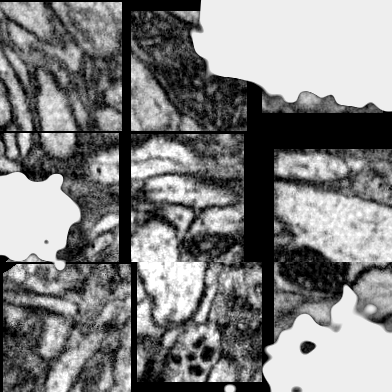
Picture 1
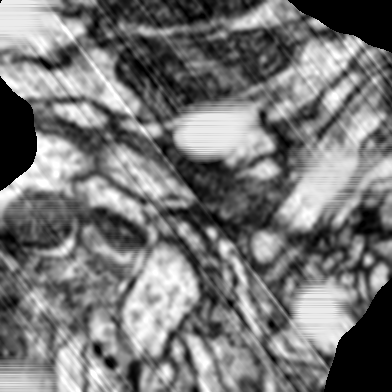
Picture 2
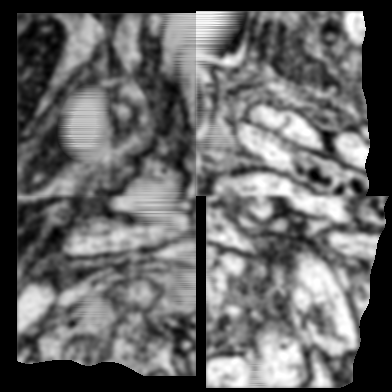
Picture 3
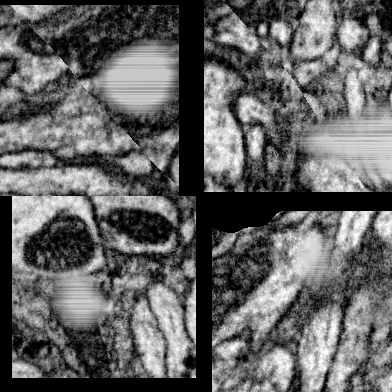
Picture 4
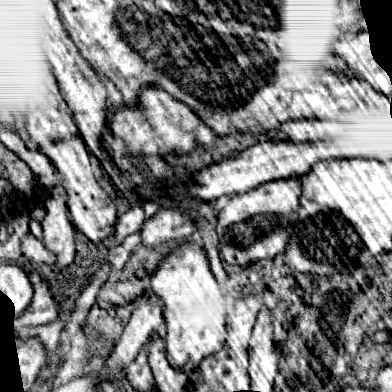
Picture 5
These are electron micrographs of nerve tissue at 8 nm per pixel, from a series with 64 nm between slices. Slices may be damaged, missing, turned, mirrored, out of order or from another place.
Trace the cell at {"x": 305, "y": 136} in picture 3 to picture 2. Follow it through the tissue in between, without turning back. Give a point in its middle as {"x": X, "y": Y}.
{"x": 69, "y": 363}

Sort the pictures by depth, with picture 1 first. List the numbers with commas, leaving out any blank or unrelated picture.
1, 2, 5, 4, 3

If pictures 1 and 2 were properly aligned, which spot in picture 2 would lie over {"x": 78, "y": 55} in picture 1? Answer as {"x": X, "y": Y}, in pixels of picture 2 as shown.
{"x": 326, "y": 118}

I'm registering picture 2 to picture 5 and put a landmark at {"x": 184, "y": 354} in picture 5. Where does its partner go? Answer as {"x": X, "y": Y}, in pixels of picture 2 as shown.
{"x": 146, "y": 360}

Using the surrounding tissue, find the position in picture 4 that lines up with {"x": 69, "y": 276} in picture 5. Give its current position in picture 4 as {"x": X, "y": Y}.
{"x": 351, "y": 87}

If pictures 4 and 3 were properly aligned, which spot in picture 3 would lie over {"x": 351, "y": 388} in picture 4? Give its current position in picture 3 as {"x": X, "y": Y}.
{"x": 122, "y": 277}

